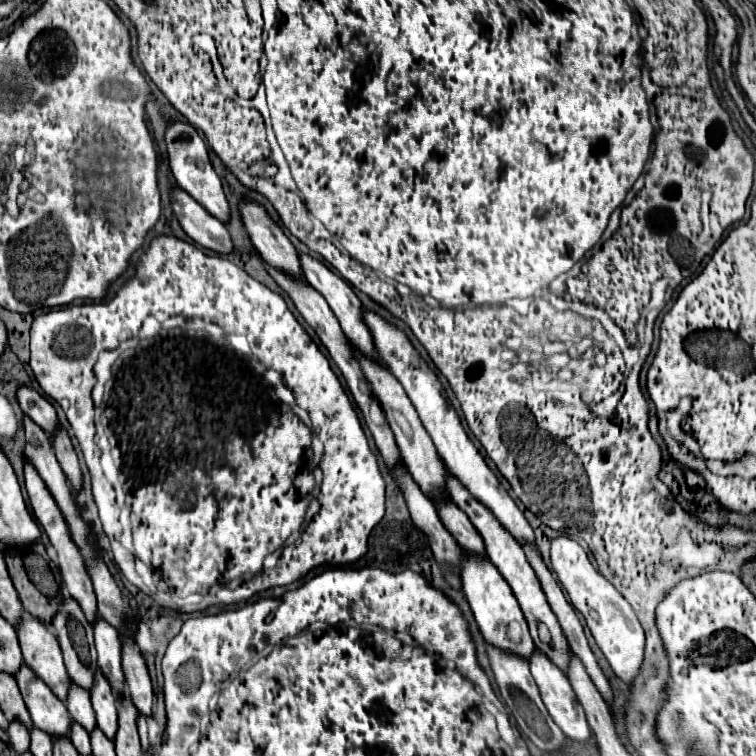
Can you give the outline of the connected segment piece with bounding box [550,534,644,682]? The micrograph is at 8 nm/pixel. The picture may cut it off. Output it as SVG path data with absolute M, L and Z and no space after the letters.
M560 534L550 538L550 564L562 588L568 592L570 604L584 616L598 648L604 652L614 674L624 682L632 682L644 656L644 632L630 604L614 590L614 586L590 564L578 542Z

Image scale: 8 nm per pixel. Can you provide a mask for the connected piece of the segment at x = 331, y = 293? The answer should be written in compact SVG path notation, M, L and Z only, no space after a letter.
M298 252L298 256L300 256L300 264L302 264L302 268L304 268L304 278L306 278L306 282L308 282L312 288L316 288L316 290L326 298L328 306L332 308L332 312L334 312L336 318L340 320L340 326L344 328L344 332L346 332L346 336L352 340L352 344L356 344L358 350L366 352L370 358L376 360L378 354L376 354L376 350L374 350L372 336L370 336L368 328L366 328L364 322L362 322L362 304L360 304L360 300L356 298L352 286L350 286L346 280L342 280L338 274L334 274L328 266L324 266L320 260L316 260L316 258L312 258L312 256L304 254L304 252Z

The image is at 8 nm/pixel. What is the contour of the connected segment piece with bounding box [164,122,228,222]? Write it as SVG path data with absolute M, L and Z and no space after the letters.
M168 122L166 132L164 132L164 142L166 142L166 150L168 150L170 170L178 182L178 186L184 188L194 200L198 200L212 216L226 222L228 220L228 202L226 202L220 178L212 168L212 162L208 156L208 146L198 136L196 128L186 122Z

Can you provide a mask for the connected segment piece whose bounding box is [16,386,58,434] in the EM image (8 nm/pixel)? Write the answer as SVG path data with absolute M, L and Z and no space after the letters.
M20 386L16 390L16 398L18 398L18 404L20 408L46 432L46 434L52 434L56 424L58 424L58 418L56 418L56 410L54 406L44 398L40 396L32 386Z

